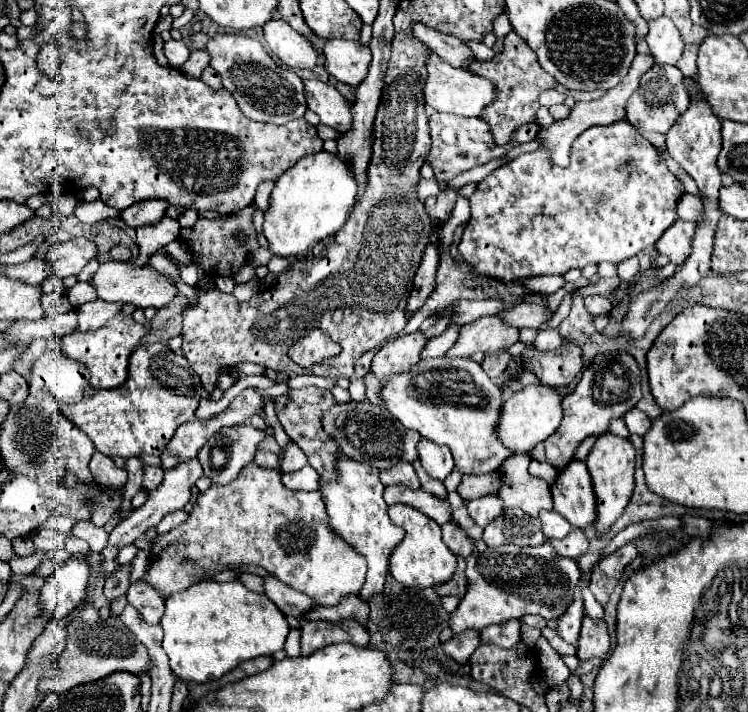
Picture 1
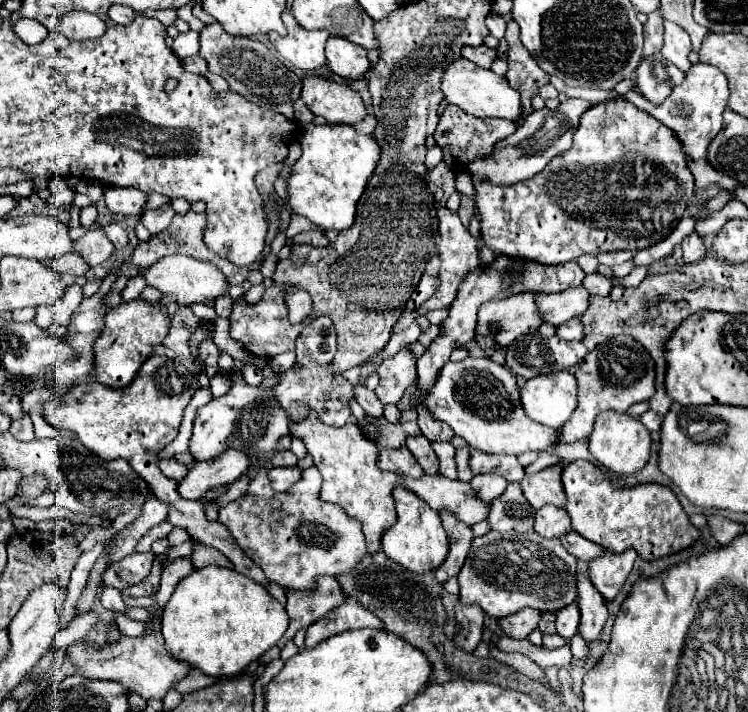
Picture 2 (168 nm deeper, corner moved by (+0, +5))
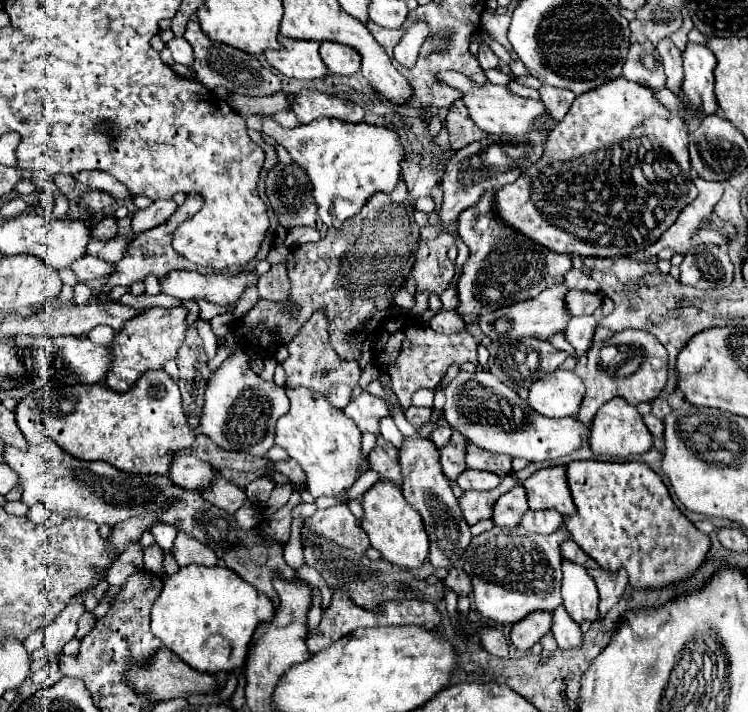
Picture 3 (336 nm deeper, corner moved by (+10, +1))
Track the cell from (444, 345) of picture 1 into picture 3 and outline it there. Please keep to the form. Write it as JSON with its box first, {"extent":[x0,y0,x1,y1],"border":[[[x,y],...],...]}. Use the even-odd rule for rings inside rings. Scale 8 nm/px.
{"extent":[455,192,571,320],"border":[[[493,192],[485,194],[475,206],[465,208],[457,218],[459,236],[469,246],[469,258],[457,278],[459,304],[455,312],[463,320],[471,320],[477,314],[487,312],[487,304],[493,304],[493,310],[497,310],[535,298],[541,290],[563,284],[563,276],[571,268],[571,256],[545,252],[545,248],[525,240],[525,236],[509,232],[505,224],[497,224],[497,220],[493,220],[493,212],[489,212],[489,208],[493,208]]]}

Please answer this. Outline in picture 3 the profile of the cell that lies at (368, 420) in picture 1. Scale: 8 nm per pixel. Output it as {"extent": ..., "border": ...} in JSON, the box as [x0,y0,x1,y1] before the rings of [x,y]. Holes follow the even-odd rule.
{"extent":[405,406,431,428],"border":[[[411,406],[409,410],[405,410],[405,418],[415,426],[415,428],[421,428],[429,418],[431,418],[431,408],[415,408]]]}

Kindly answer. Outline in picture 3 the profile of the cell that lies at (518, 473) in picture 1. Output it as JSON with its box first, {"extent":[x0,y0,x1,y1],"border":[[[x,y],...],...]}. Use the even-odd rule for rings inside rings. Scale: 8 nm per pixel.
{"extent":[523,466,575,516],"border":[[[565,466],[541,468],[533,476],[529,476],[523,486],[531,510],[553,508],[563,516],[575,512],[573,500],[569,496],[569,486],[565,484]]]}

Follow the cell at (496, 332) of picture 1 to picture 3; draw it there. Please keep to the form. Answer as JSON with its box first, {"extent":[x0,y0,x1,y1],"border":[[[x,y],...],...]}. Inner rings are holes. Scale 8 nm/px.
{"extent":[477,284,569,340],"border":[[[565,284],[547,288],[537,298],[531,298],[531,300],[525,300],[525,302],[517,302],[513,306],[505,306],[505,308],[499,308],[495,312],[477,316],[477,324],[483,330],[483,334],[489,336],[491,340],[497,340],[497,334],[499,334],[497,326],[499,324],[503,324],[503,330],[507,330],[505,334],[509,338],[519,340],[519,338],[525,338],[525,336],[533,336],[533,338],[539,338],[539,340],[547,340],[551,334],[563,332],[565,324],[569,320],[569,316],[565,316],[565,292],[567,292]]]}

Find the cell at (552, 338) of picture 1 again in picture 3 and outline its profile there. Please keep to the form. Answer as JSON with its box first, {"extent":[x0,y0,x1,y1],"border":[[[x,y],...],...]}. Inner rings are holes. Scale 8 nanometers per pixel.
{"extent":[565,312,601,354],"border":[[[595,312],[595,314],[591,314],[591,316],[569,318],[567,328],[565,328],[565,338],[567,338],[567,342],[575,348],[577,354],[589,350],[593,332],[595,332],[595,328],[597,328],[597,324],[599,324],[599,318],[601,318],[601,312]]]}

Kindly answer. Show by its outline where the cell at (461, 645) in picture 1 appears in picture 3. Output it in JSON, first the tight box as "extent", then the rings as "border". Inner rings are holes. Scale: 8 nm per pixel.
{"extent":[443,568,471,596],"border":[[[451,568],[447,578],[443,580],[443,586],[449,588],[451,592],[455,592],[457,596],[471,596],[471,584],[469,584],[469,576],[465,576],[463,570],[459,568]]]}

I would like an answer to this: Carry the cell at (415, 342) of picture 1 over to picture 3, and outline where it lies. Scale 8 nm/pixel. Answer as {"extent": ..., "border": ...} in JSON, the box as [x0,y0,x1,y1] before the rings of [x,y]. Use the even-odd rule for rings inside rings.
{"extent":[345,390,389,434],"border":[[[363,390],[355,400],[349,402],[345,414],[357,422],[361,432],[379,434],[379,420],[389,414],[389,408],[387,400]]]}

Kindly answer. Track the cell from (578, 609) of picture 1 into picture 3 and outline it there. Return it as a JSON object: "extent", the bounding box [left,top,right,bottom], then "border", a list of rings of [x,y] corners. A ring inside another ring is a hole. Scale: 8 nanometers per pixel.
{"extent":[551,606,581,648],"border":[[[563,606],[553,610],[551,632],[553,632],[559,648],[575,648],[581,644],[579,624],[573,624],[573,620],[569,620],[569,614],[565,612]]]}

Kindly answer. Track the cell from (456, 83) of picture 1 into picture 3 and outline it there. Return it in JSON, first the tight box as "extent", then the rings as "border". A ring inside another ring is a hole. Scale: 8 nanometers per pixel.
{"extent":[437,70,545,136],"border":[[[447,70],[447,72],[441,72],[437,76],[441,82],[445,82],[447,86],[455,88],[461,92],[461,100],[465,104],[465,108],[469,110],[469,118],[485,132],[489,134],[509,134],[509,136],[519,136],[519,134],[527,134],[531,132],[535,126],[533,126],[533,120],[545,112],[545,106],[541,100],[531,100],[531,98],[521,98],[517,94],[513,94],[507,86],[495,86],[491,82],[485,82],[483,86],[481,84],[475,84],[473,80],[469,80],[467,76],[461,76],[459,72],[453,72],[453,70]]]}

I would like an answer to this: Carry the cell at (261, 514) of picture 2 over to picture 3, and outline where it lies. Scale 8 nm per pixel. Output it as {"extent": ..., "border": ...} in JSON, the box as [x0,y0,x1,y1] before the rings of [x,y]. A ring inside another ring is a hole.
{"extent":[305,504,369,552],"border":[[[343,504],[331,506],[327,510],[317,510],[307,522],[305,528],[315,532],[317,538],[331,540],[343,548],[363,552],[369,546],[369,538],[361,526],[355,524],[355,516]]]}

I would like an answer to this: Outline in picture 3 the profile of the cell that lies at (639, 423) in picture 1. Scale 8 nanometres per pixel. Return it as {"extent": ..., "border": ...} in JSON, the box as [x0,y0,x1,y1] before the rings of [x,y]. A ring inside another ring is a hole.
{"extent":[645,414,663,438],"border":[[[647,414],[645,418],[645,426],[649,428],[649,432],[655,436],[655,438],[661,438],[663,436],[663,422],[659,418],[655,418],[653,414]]]}

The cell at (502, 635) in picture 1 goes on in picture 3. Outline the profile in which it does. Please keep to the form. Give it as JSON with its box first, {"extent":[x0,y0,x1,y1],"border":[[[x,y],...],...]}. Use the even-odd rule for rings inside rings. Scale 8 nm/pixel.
{"extent":[509,612,551,650],"border":[[[531,612],[525,620],[511,626],[509,640],[517,650],[529,650],[539,638],[551,630],[551,612]]]}

